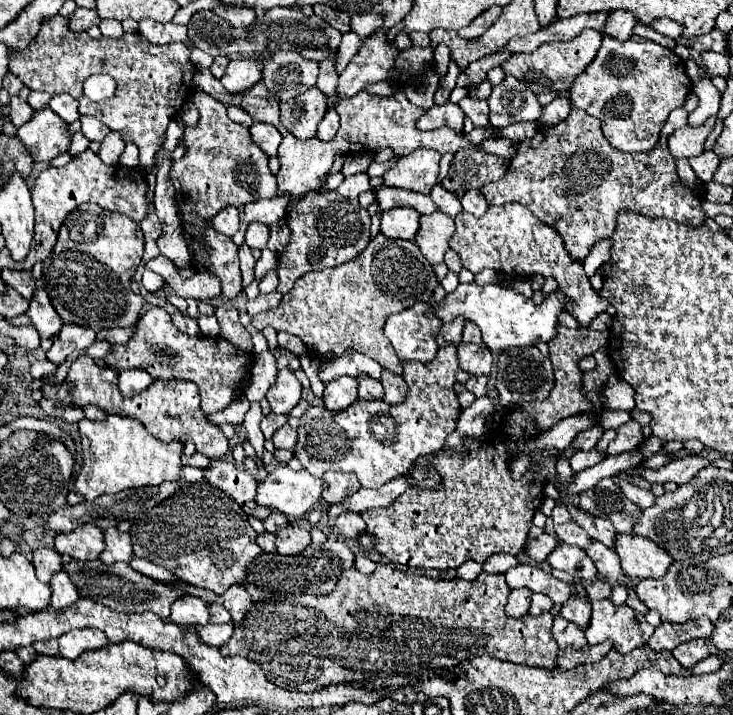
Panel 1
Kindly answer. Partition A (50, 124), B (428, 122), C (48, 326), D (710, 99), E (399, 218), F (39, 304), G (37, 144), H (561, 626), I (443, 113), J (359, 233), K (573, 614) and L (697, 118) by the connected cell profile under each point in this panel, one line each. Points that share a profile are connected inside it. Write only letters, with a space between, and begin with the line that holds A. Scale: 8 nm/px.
A G
B I
C F
D L
E
H
J
K

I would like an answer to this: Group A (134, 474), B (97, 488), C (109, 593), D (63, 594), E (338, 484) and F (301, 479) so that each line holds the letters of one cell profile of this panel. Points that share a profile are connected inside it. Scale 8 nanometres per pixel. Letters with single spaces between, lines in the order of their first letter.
A B
C
D
E
F

